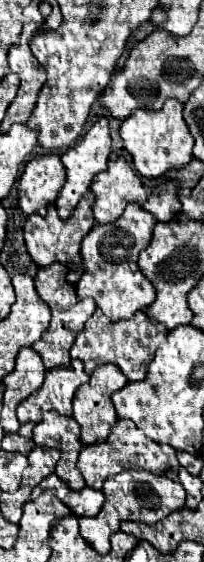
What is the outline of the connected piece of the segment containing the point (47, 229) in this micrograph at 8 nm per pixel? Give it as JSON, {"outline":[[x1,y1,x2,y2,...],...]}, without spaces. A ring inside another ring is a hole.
{"outline":[[86,193,86,197,82,197,82,201,74,207,72,215,68,219,60,219,56,213,56,205,48,205,46,215,34,213,26,219,24,225,24,241,28,247,28,253,32,257,32,261,36,265,52,265,52,263,62,263,68,265,68,281,70,283,78,283,78,279,82,277,82,257,80,257,80,243,82,237,94,227,94,213,92,213,92,205,94,205,94,195]]}

